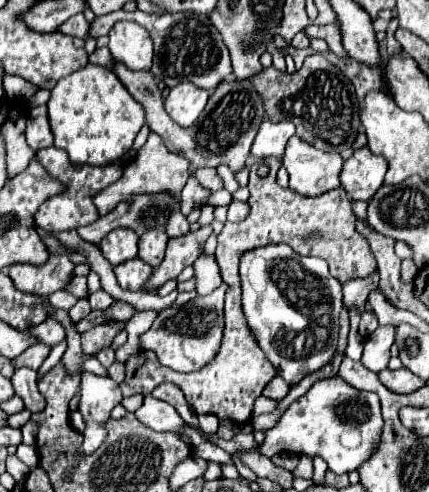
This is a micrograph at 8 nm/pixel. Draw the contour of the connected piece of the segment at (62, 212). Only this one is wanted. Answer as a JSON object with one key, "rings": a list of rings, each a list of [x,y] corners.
{"rings":[[[50,146],[50,148],[42,148],[36,152],[36,160],[44,166],[44,170],[54,178],[58,180],[64,190],[52,198],[48,198],[46,202],[42,202],[42,206],[38,208],[34,220],[36,220],[36,226],[46,230],[46,232],[52,232],[52,234],[58,234],[58,232],[64,232],[64,230],[74,230],[74,228],[80,228],[80,226],[88,226],[92,222],[96,222],[100,218],[98,214],[98,208],[94,206],[94,196],[114,184],[118,178],[122,178],[122,172],[124,168],[120,164],[110,164],[110,166],[102,166],[102,168],[96,168],[96,166],[76,166],[72,164],[68,158],[66,158],[66,152]]]}

